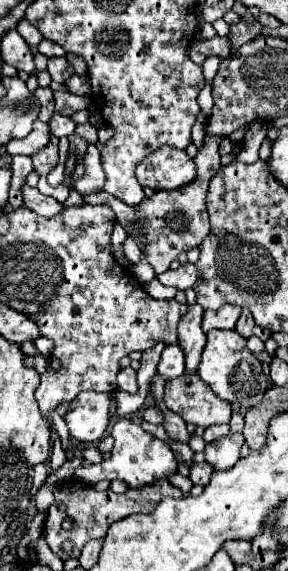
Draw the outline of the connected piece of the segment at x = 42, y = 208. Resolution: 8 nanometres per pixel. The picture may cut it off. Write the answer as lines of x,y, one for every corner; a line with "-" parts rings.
29,185
21,187
21,195
23,195
23,205
43,217
53,217
63,209
63,205
57,203
53,197
47,197
47,195
39,193
39,189
29,187

